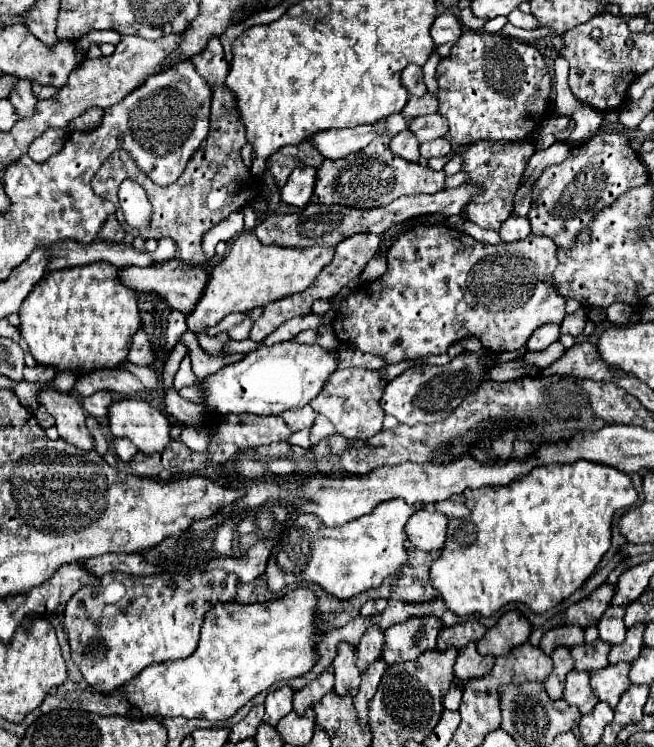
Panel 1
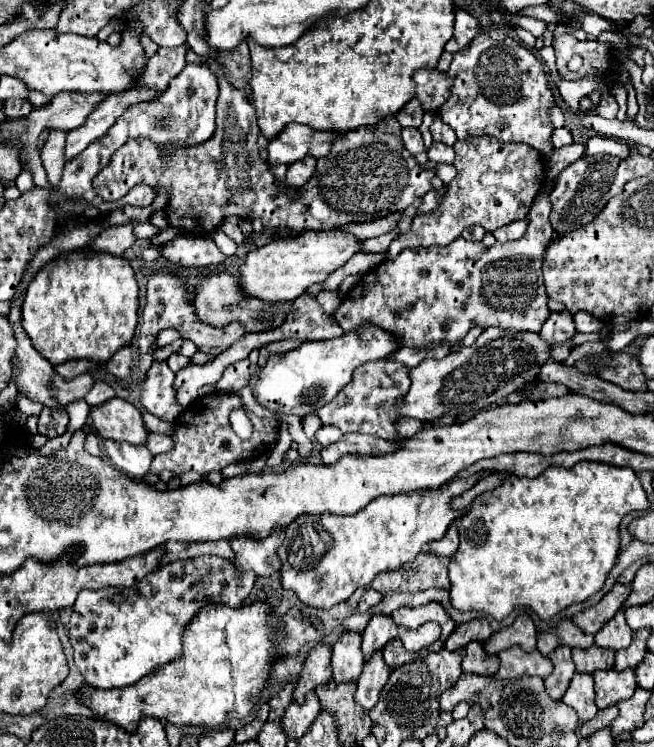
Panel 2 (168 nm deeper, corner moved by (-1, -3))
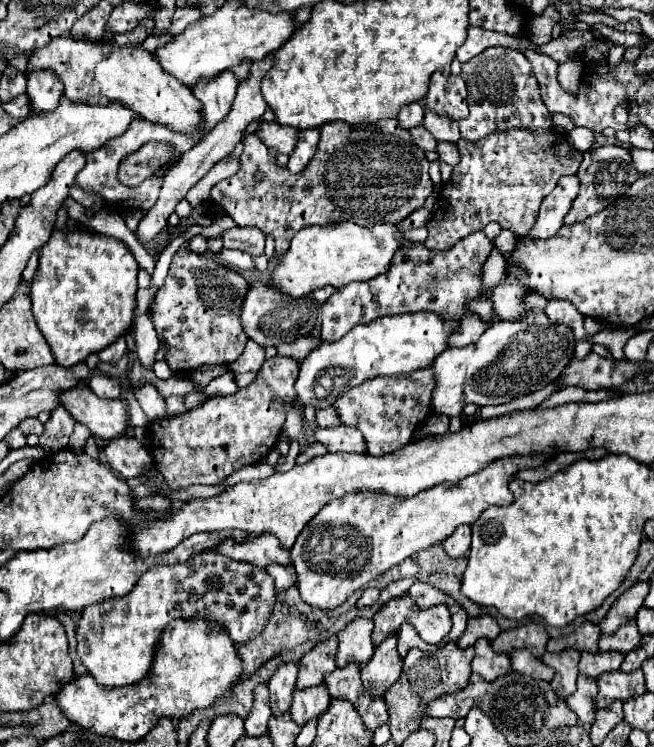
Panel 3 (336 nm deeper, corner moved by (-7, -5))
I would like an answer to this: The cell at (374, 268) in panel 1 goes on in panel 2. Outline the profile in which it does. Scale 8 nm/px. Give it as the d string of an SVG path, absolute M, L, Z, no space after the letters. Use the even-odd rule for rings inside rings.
M490 135L456 141L454 151L454 167L458 173L448 183L448 189L438 207L432 213L414 217L410 233L400 235L388 247L388 259L406 247L444 247L460 237L462 231L470 225L482 225L486 231L494 231L528 217L528 211L546 179L546 159L540 151L526 147L524 143L502 143Z

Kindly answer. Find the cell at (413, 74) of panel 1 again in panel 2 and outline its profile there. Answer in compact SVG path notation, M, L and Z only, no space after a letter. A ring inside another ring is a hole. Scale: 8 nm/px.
M426 69L426 71L418 71L414 75L414 81L418 85L416 97L422 103L424 111L438 111L438 107L442 107L442 103L446 103L446 99L450 97L450 79L446 73L440 73L438 69Z

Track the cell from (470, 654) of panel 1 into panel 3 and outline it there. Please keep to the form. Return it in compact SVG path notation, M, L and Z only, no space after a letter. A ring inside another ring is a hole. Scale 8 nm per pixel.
M480 639L474 645L474 661L472 661L472 671L476 671L480 677L486 681L498 679L510 671L510 659L508 655L498 655L492 651L488 639Z

